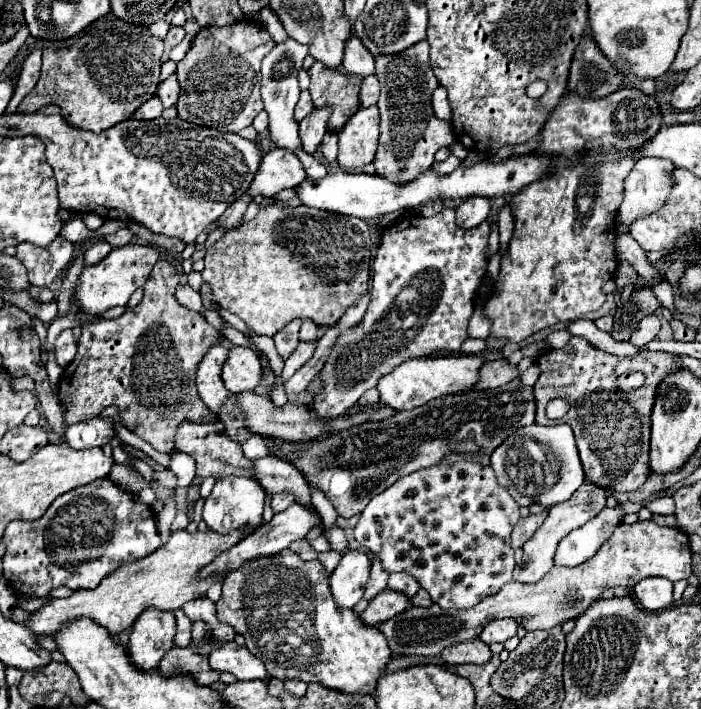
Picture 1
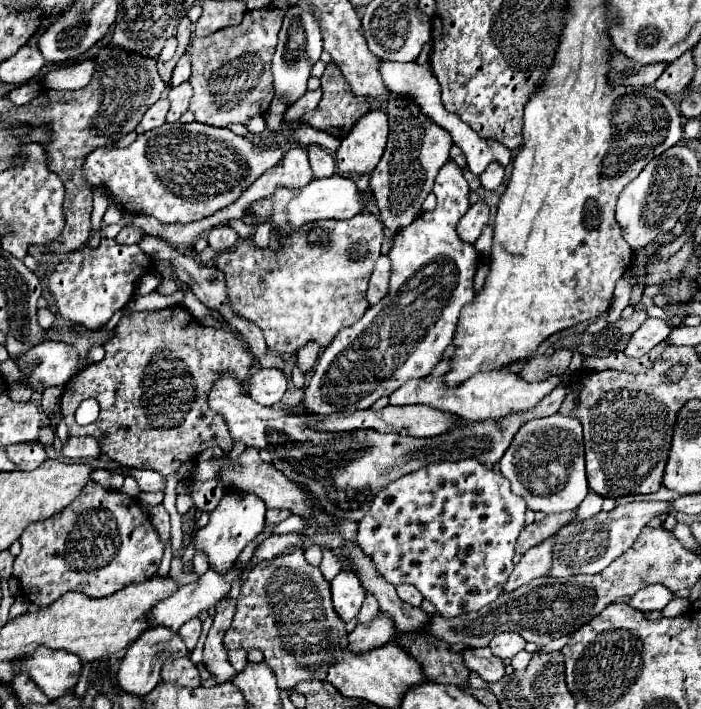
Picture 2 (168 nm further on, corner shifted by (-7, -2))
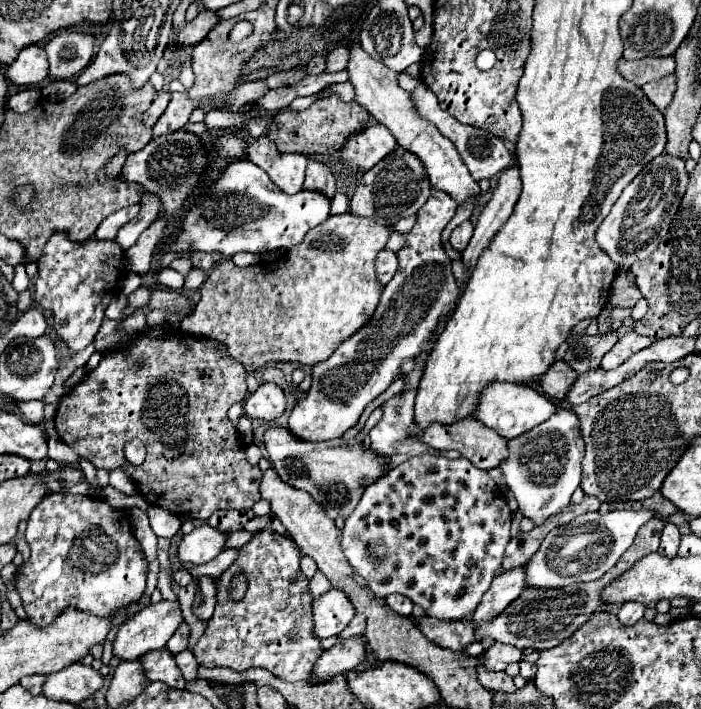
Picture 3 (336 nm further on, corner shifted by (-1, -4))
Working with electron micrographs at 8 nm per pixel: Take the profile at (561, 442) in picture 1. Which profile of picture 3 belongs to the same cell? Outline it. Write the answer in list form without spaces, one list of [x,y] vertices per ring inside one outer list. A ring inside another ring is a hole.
[[[557,409],[551,419],[513,439],[509,449],[511,455],[499,469],[503,471],[505,483],[515,495],[523,517],[531,519],[535,525],[541,525],[551,515],[567,507],[573,491],[579,487],[581,459],[585,455],[579,419],[571,409]]]

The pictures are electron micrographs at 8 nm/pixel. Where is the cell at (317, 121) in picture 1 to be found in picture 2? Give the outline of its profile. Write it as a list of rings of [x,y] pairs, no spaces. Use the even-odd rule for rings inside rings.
[[[309,145],[307,151],[315,177],[331,177],[335,173],[335,161],[321,145]]]

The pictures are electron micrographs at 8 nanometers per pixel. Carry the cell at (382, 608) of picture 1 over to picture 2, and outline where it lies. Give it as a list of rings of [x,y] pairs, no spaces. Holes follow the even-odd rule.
[[[379,611],[377,617],[373,617],[367,623],[359,623],[349,633],[349,649],[355,653],[371,651],[375,647],[389,643],[391,637],[395,635],[395,631],[397,629],[395,629],[395,623],[391,621],[391,617],[387,617],[383,611]]]

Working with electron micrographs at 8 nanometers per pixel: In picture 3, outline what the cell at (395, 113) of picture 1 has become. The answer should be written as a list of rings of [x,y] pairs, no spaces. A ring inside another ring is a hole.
[[[397,147],[391,155],[387,155],[381,163],[377,163],[361,177],[361,183],[355,187],[355,193],[349,201],[349,213],[357,217],[369,217],[381,225],[393,227],[399,219],[415,215],[417,209],[429,199],[429,195],[431,187],[425,167],[413,153]]]

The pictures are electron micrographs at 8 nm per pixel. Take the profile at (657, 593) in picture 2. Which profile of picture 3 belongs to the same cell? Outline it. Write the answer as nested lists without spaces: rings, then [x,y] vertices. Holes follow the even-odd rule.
[[[625,603],[619,609],[617,617],[619,617],[619,621],[623,625],[635,625],[643,617],[643,613],[645,613],[645,605],[641,605],[641,603]]]

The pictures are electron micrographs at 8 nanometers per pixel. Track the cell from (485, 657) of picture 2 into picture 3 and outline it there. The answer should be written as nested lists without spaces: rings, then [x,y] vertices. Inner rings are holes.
[[[479,663],[479,673],[477,673],[477,677],[479,677],[479,683],[485,687],[485,689],[489,689],[489,691],[493,691],[493,693],[497,693],[497,691],[501,691],[501,693],[513,693],[517,687],[513,685],[513,679],[507,675],[507,673],[491,673],[491,671],[487,671],[481,663]]]

